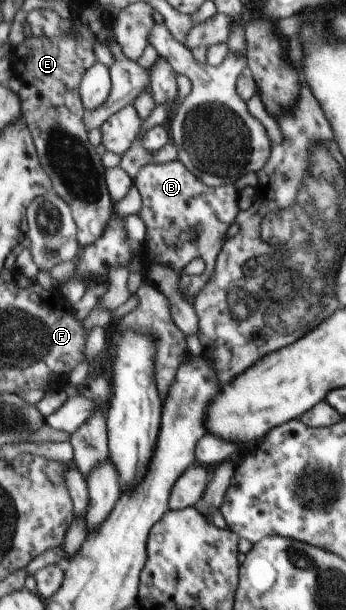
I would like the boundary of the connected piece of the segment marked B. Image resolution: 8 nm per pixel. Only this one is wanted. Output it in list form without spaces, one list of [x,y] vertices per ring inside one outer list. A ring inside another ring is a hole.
[[[179,160],[142,166],[134,178],[134,185],[142,196],[142,207],[137,214],[146,225],[144,248],[139,256],[142,274],[155,265],[172,268],[177,273],[179,294],[193,302],[214,274],[216,258],[228,238],[227,230],[240,211],[239,191],[230,184],[207,186]],[[197,257],[205,261],[205,270],[199,275],[180,274]]]

